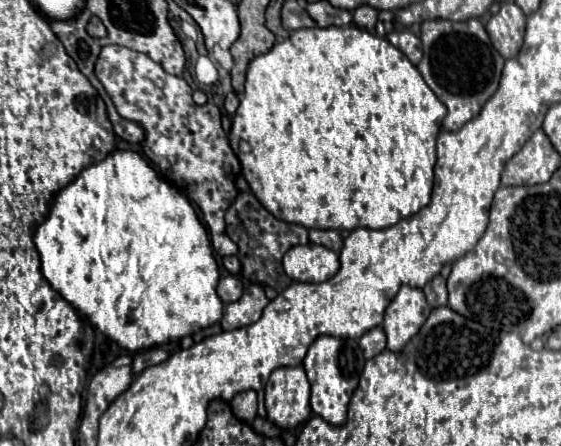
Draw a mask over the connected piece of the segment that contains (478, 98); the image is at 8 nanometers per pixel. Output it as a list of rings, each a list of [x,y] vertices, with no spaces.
[[[450,19],[424,21],[420,41],[424,51],[422,77],[426,85],[436,93],[436,97],[448,107],[448,115],[442,121],[442,129],[458,131],[464,123],[478,115],[482,103],[486,103],[486,99],[490,99],[490,95],[494,95],[494,91],[498,89],[504,57],[492,47],[488,33],[478,19],[468,19],[460,23]]]

